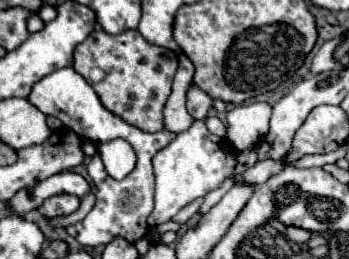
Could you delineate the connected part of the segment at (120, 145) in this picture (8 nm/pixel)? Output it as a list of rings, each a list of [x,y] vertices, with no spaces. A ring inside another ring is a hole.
[[[113,139],[111,143],[95,143],[107,173],[113,179],[125,179],[135,169],[135,151],[125,139]]]

